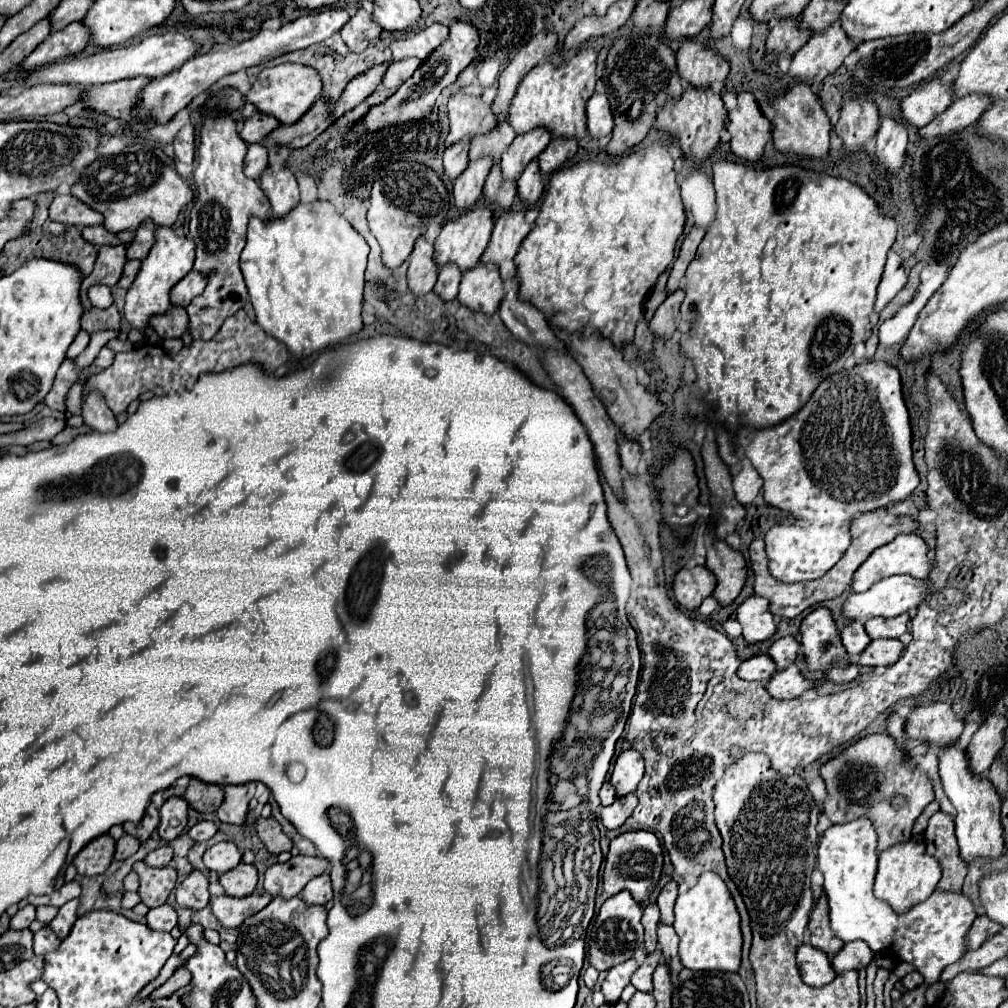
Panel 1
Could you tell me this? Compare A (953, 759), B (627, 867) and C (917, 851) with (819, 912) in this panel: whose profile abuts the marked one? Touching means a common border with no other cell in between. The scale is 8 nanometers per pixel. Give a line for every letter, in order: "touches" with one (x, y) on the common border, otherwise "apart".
A: apart
B: apart
C: apart

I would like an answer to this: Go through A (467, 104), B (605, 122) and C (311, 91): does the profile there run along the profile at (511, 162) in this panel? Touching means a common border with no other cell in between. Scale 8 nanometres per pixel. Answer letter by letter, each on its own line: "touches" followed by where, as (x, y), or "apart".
A: apart
B: apart
C: apart

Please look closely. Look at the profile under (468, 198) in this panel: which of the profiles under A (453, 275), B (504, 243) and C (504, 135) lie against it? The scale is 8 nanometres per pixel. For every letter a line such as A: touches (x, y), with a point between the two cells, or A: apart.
A: apart
B: apart
C: touches (482, 158)

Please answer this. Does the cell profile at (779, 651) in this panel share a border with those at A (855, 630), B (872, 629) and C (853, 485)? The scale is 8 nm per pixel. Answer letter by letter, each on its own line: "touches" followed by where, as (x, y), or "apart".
A: apart
B: apart
C: apart

